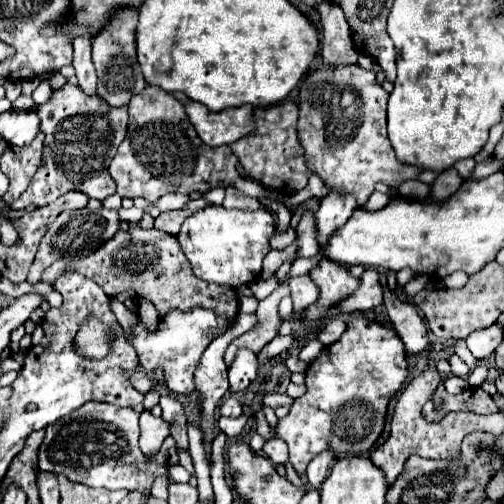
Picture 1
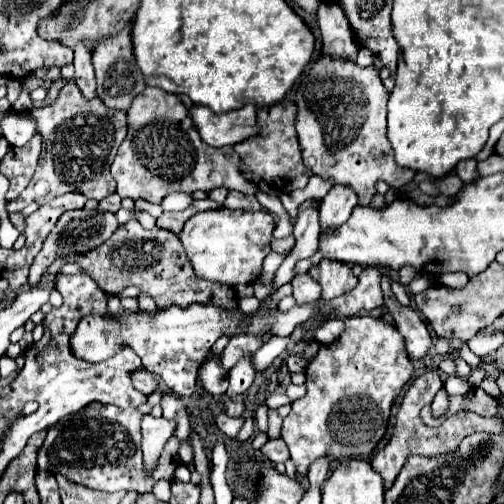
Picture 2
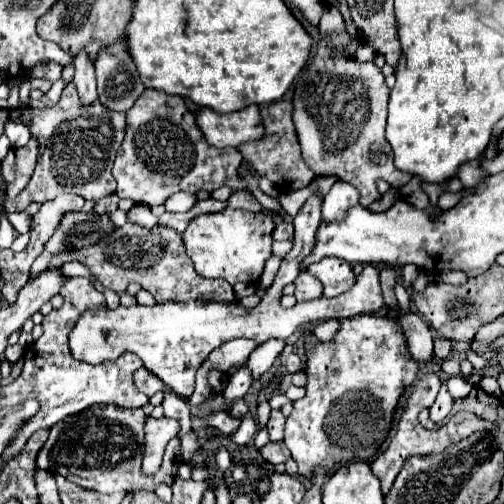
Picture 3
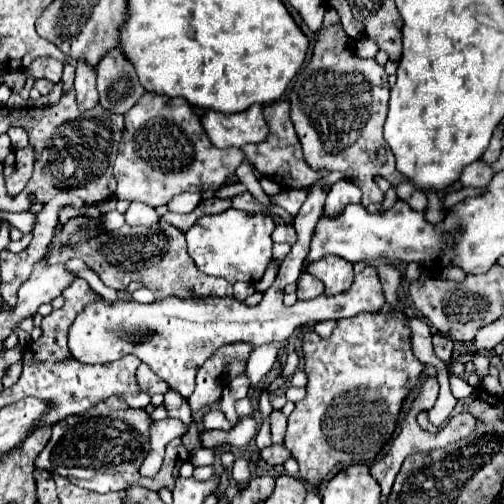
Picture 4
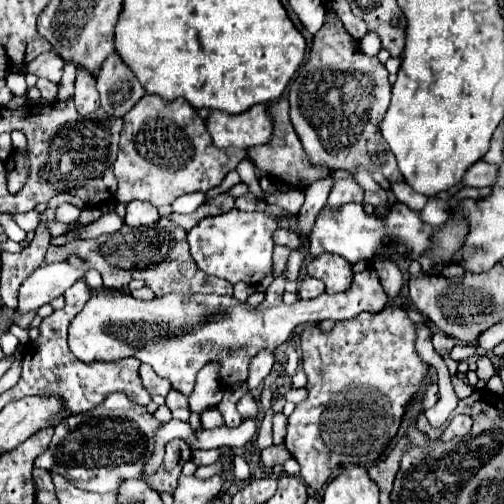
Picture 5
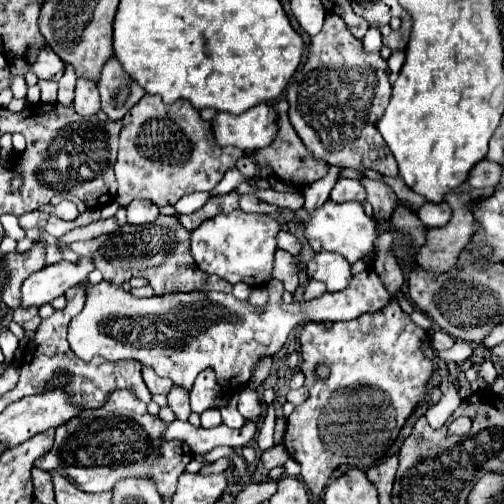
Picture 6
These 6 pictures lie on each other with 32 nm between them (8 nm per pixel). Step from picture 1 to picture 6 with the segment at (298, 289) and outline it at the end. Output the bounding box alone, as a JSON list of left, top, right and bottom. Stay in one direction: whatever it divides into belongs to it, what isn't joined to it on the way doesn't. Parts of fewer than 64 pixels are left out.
[302,278,326,300]

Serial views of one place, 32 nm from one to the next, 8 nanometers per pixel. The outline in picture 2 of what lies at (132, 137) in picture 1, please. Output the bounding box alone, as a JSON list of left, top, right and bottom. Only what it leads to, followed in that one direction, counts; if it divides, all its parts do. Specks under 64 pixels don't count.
[110,86,262,204]

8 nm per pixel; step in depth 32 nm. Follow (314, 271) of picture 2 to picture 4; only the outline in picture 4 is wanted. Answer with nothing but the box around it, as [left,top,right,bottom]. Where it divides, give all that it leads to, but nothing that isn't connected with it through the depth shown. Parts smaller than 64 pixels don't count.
[306,256,354,296]

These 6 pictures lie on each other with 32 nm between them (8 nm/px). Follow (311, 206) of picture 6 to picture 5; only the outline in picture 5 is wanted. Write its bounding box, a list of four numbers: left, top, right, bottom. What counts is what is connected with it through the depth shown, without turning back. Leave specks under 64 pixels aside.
[68,178,388,394]

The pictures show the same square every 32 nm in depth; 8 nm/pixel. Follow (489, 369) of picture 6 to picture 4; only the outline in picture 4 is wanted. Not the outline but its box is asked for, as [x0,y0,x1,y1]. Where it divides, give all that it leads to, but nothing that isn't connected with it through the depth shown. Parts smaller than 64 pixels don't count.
[472,354,490,378]

